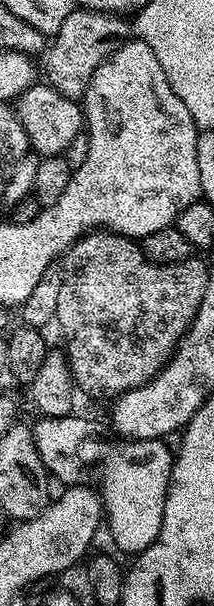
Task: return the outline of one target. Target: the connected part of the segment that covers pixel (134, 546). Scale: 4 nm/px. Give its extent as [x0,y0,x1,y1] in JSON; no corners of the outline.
[34,416,173,554]

